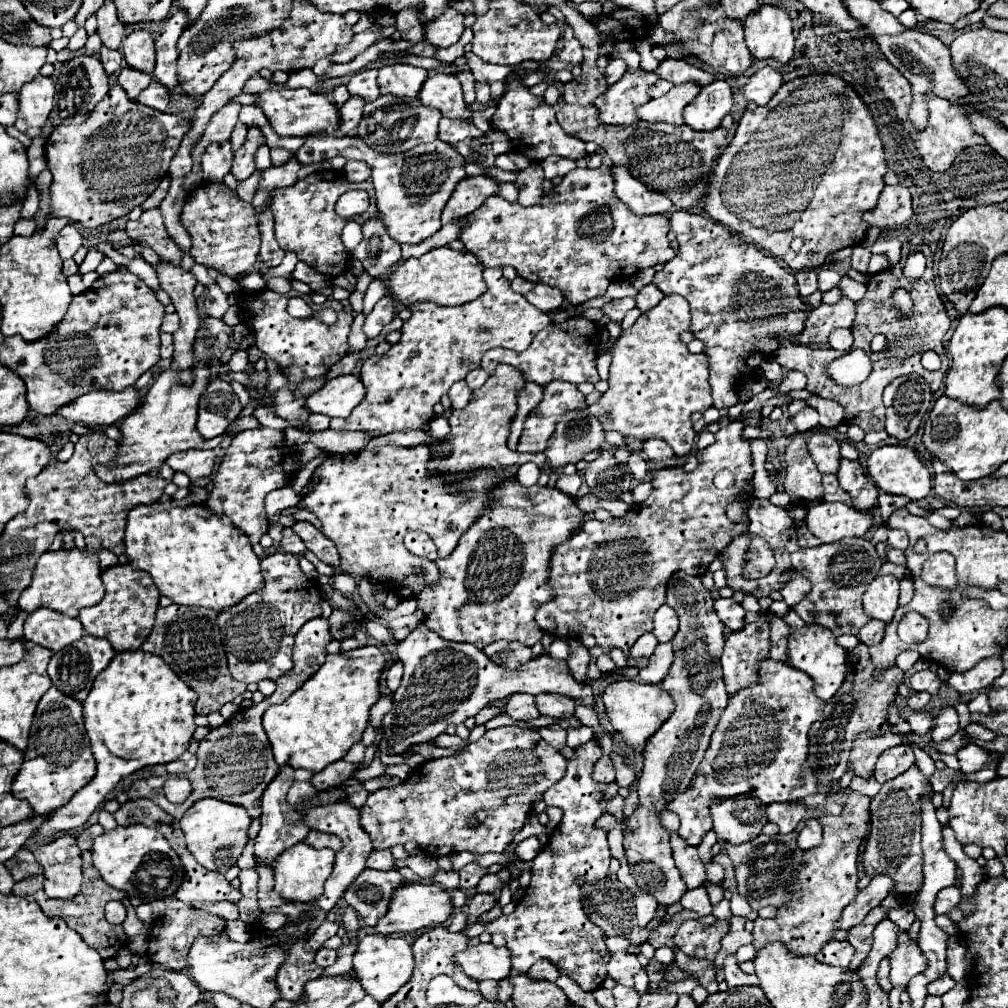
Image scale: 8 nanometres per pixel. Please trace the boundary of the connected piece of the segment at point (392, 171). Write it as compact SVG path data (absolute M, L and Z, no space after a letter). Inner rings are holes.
M308 136L304 146L296 152L296 160L300 164L324 162L334 156L346 156L350 160L364 160L372 168L372 182L376 190L376 206L380 210L380 218L392 238L404 244L420 244L422 240L436 234L440 224L440 214L452 196L456 184L466 178L464 158L452 150L446 142L434 140L424 146L416 146L416 150L408 150L408 154L380 154L364 144L362 138L316 138Z

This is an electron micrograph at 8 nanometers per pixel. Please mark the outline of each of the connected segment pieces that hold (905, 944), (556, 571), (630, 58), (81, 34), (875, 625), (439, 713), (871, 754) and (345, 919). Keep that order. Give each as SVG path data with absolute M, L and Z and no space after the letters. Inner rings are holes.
M908 932L898 934L898 948L888 954L890 960L890 980L892 986L904 986L910 982L912 976L926 970L928 962L920 952L920 946L910 940Z
M734 420L728 426L720 428L714 434L716 442L702 450L702 462L690 472L682 468L656 470L652 476L652 494L638 506L638 514L634 518L616 518L614 522L598 522L592 518L584 522L584 526L576 530L568 538L568 542L558 546L550 562L550 584L556 590L556 598L540 606L536 614L538 626L544 632L566 640L590 634L596 638L596 644L604 652L618 648L624 654L630 654L634 642L642 634L652 632L654 612L662 604L666 604L666 586L672 574L684 570L690 576L702 576L704 572L698 570L706 570L710 562L724 550L726 544L730 544L736 536L748 532L748 514L742 514L742 518L736 522L726 518L726 506L736 500L748 500L752 492L754 466L750 442L742 436L744 428L744 420ZM720 470L734 472L736 484L732 488L718 490L712 484L714 474L718 474Z
M617 42L614 44L615 51L611 55L611 59L621 58L628 65L628 70L624 74L624 78L620 82L616 82L614 86L610 86L602 96L598 96L594 100L592 106L598 108L600 112L600 122L602 124L620 124L620 126L626 126L626 124L634 124L636 122L636 108L646 104L650 100L648 96L648 88L650 84L656 82L656 74L654 72L646 72L640 68L640 54L632 46L632 42Z
M80 28L72 38L70 38L70 44L68 44L68 48L64 48L62 52L58 52L58 58L60 60L64 60L64 56L66 54L70 54L70 52L74 52L74 50L80 50L80 48L84 48L84 44L86 44L86 30L84 28Z
M870 620L866 626L860 628L860 632L858 632L856 636L858 636L860 642L864 642L864 644L868 644L868 646L874 646L874 644L878 644L878 642L882 640L884 630L886 630L886 624L884 624L884 622L880 622L880 620Z
M424 624L398 644L396 654L404 664L404 676L394 692L394 706L384 716L384 736L390 756L404 754L416 744L432 742L446 732L448 724L456 726L466 718L476 716L486 704L504 700L516 692L558 692L594 706L592 688L588 684L578 684L570 676L568 664L564 660L554 660L548 654L540 654L532 658L532 662L510 670L494 664L476 646L444 640Z
M862 732L856 736L856 740L852 744L852 752L848 758L848 770L854 776L870 778L874 774L878 756L884 750L888 750L892 746L900 746L900 744L904 744L904 736L898 732L878 732L878 734Z
M352 906L346 908L346 912L342 916L342 926L346 928L348 938L354 938L358 934L358 914L356 914L356 910Z

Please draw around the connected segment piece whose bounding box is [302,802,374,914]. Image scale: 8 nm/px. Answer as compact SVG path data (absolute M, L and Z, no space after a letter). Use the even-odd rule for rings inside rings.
M336 802L336 804L328 804L328 806L314 806L308 810L308 814L302 816L304 822L308 822L308 826L312 830L320 830L320 832L328 832L328 834L336 834L342 842L344 848L336 854L336 866L332 872L332 878L328 878L326 886L324 886L324 894L320 898L316 898L314 906L320 908L324 914L328 914L336 902L344 896L346 888L356 880L356 876L360 872L366 870L366 858L368 854L374 850L372 848L372 840L368 838L368 834L364 834L364 830L358 826L360 824L360 810L356 810L354 806L350 806L348 802Z

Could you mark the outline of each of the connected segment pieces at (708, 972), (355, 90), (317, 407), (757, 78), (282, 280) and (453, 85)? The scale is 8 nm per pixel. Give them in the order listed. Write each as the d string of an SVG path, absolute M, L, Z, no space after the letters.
M674 952L674 964L676 964L684 974L694 976L694 978L708 990L708 994L718 992L714 962L710 962L710 960L698 960L698 958L686 956L684 952Z
M364 68L356 72L348 84L350 96L364 98L364 102L372 102L380 96L378 84L376 84L376 70L374 68Z
M348 374L328 380L318 392L306 398L306 408L330 418L348 418L352 410L364 400L366 390L360 378Z
M764 66L754 76L750 76L742 92L748 102L756 102L758 106L764 106L770 102L770 98L778 92L780 86L782 86L782 74L778 74L770 66Z
M286 277L271 278L267 281L267 288L280 292L280 294L288 294L291 289L291 279Z
M438 72L430 76L420 90L420 102L432 110L440 110L446 118L472 118L472 110L462 98L460 82L452 74Z

